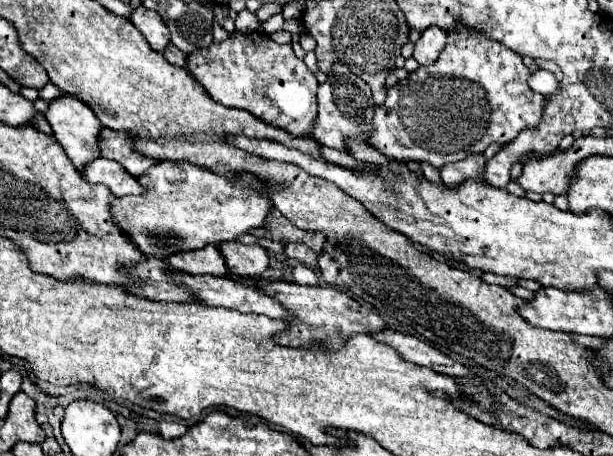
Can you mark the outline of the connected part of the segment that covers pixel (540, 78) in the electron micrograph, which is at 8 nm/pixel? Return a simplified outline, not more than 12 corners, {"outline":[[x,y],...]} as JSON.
{"outline":[[538,69],[530,87],[542,95],[558,93],[554,73]]}

